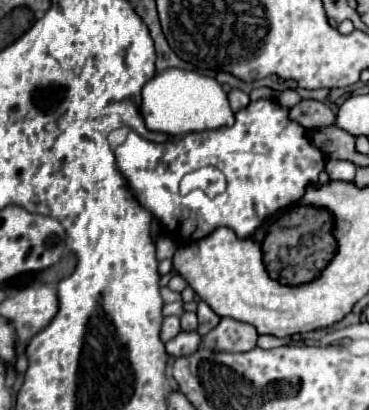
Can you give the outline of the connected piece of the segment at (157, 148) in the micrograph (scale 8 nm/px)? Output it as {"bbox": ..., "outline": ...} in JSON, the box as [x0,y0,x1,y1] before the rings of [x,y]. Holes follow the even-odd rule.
{"bbox":[115,100,325,242],"outline":[[[255,100],[245,110],[239,110],[235,114],[235,124],[231,128],[193,132],[181,138],[179,142],[165,142],[165,144],[149,142],[131,130],[125,144],[115,148],[117,166],[125,176],[125,180],[129,182],[139,204],[147,208],[153,216],[157,216],[161,222],[165,222],[165,232],[173,240],[175,240],[175,222],[177,222],[177,236],[183,242],[199,240],[219,226],[229,226],[235,230],[239,238],[247,238],[271,214],[297,204],[305,192],[305,186],[319,182],[317,176],[325,166],[325,156],[307,140],[305,128],[287,118],[287,112],[289,110],[273,104],[271,100]],[[203,166],[219,168],[227,178],[227,190],[215,198],[209,198],[203,192],[191,192],[187,196],[181,196],[177,192],[177,176],[185,176],[187,172],[193,172]]]}

